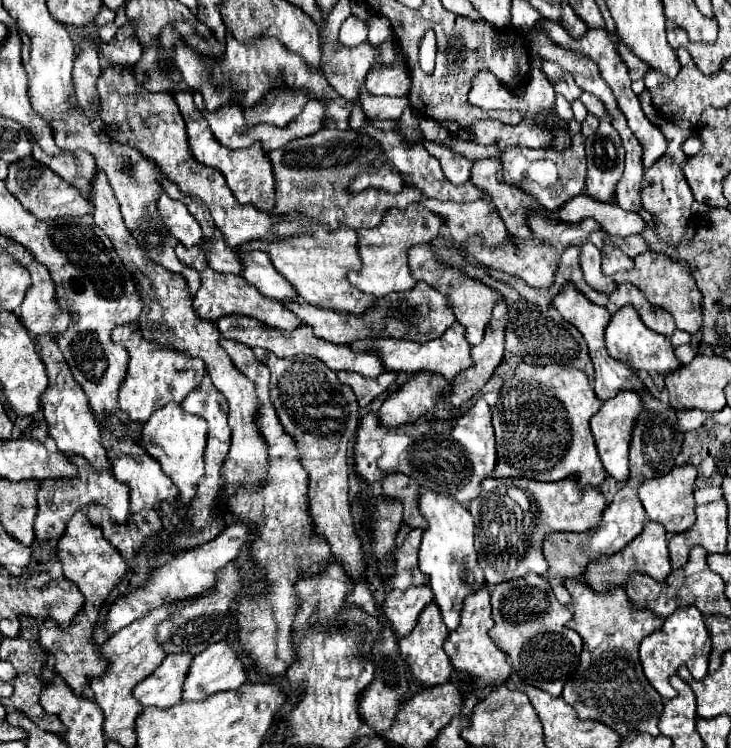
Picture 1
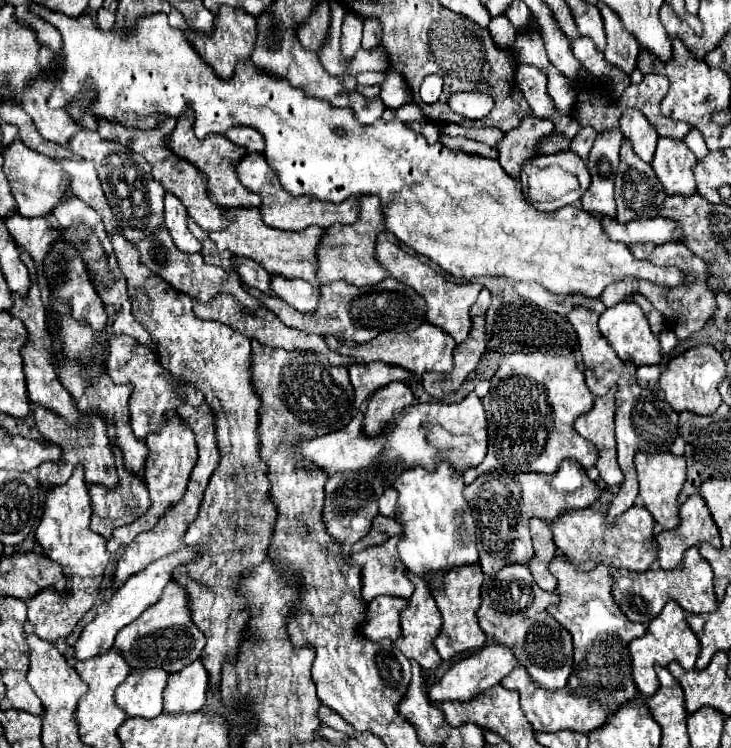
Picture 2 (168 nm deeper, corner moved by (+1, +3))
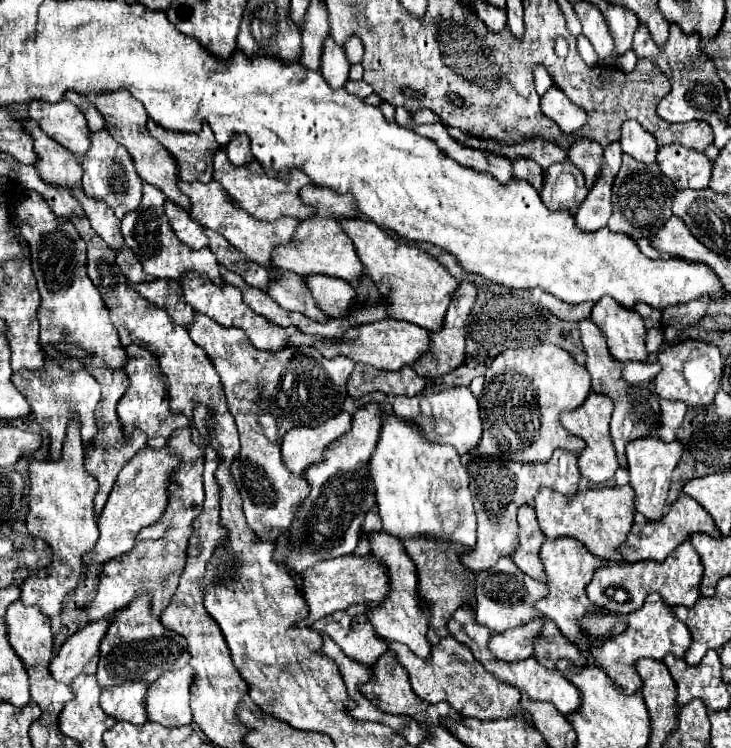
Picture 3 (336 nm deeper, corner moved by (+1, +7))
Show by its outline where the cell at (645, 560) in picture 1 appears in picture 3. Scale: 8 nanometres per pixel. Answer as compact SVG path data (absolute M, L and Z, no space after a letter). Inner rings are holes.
M626 486L614 488L590 488L584 492L576 492L572 496L558 494L550 488L540 488L534 498L534 510L538 516L538 524L548 540L556 540L562 536L570 536L580 540L594 556L608 562L624 562L616 552L620 544L626 542L626 532L632 528L634 516L634 490Z

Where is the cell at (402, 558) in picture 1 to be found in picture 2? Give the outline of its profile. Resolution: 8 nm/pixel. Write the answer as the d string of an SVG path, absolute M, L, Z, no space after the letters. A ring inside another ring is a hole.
M392 536L378 546L370 546L350 560L362 566L362 598L372 600L380 594L394 594L410 598L414 584L406 576L406 564L398 554L398 542L402 536Z

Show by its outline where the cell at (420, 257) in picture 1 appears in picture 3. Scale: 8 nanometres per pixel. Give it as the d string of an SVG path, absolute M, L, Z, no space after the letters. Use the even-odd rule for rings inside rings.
M340 218L338 222L354 242L356 254L364 266L364 278L370 278L384 296L386 314L394 320L406 320L426 330L438 330L450 304L450 296L454 288L458 288L458 282L444 270L444 266L424 250L392 240L392 236L370 220Z

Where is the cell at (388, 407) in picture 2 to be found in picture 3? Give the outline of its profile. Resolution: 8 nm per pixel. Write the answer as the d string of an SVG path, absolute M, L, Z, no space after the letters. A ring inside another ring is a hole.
M370 402L356 410L352 416L352 428L338 440L324 448L324 460L306 468L302 478L310 486L310 494L298 504L296 518L290 524L290 532L280 534L274 542L274 562L288 572L304 572L320 560L352 554L358 540L366 512L374 506L374 484L366 476L366 460L374 452L378 440L380 406Z

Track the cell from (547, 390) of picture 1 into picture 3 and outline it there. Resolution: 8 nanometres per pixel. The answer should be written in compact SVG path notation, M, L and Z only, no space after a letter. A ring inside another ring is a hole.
M542 344L536 348L516 348L500 352L486 370L484 390L478 396L480 402L480 416L482 416L482 438L478 446L470 452L474 456L498 456L506 460L548 460L556 448L570 450L574 454L582 452L586 446L578 436L572 436L566 428L560 426L560 412L578 408L586 396L590 394L590 374L584 366L578 366L570 354L554 344Z

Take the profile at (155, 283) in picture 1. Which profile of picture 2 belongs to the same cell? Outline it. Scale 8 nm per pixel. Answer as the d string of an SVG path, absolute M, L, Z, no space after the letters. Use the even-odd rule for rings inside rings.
M122 232L112 234L112 246L118 268L128 282L134 318L148 330L160 364L180 382L196 384L216 412L216 438L222 460L204 492L198 518L190 524L190 530L184 536L186 546L198 544L206 548L206 556L174 572L174 580L182 582L190 594L194 622L206 634L202 658L206 670L210 672L210 686L216 690L222 664L226 660L234 660L234 652L238 650L238 642L242 640L248 620L244 614L244 600L236 596L236 584L264 560L270 546L272 526L276 522L276 508L270 500L268 466L260 458L262 444L258 434L258 410L262 400L258 392L254 392L256 388L250 362L252 348L250 340L238 334L234 328L196 318L192 300L180 292L174 292L174 288L170 288L170 284L166 284L166 280L160 276L154 276L154 272L140 262L138 248L134 248L134 244L128 242Z

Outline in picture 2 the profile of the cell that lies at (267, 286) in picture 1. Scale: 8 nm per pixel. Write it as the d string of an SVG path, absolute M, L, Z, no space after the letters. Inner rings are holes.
M278 274L272 276L270 282L270 290L286 300L290 306L298 308L300 312L314 312L316 304L318 304L318 288L314 288L312 284L306 284L304 280L286 280Z

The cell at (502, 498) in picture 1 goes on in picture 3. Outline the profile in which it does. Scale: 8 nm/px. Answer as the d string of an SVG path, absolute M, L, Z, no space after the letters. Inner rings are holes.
M560 448L548 462L512 462L496 456L478 456L478 460L470 460L466 464L466 470L470 474L470 490L478 516L478 540L476 546L460 558L460 562L472 572L492 568L498 558L514 552L514 544L518 542L518 522L514 520L516 510L522 504L532 504L538 488L548 486L560 494L574 494L578 492L580 480L576 454Z

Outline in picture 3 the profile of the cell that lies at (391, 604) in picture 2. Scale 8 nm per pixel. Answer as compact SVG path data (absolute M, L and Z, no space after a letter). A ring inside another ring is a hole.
M354 604L348 610L324 616L310 628L320 636L330 636L340 646L340 650L346 652L348 658L364 666L372 666L374 660L386 652L386 642L378 638L366 620L368 606L370 604Z

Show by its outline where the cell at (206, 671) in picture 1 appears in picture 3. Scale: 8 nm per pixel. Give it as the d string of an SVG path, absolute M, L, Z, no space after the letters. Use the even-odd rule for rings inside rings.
M184 666L180 670L164 672L156 682L152 682L144 702L148 722L162 724L166 728L192 724L190 714L192 680L194 670Z

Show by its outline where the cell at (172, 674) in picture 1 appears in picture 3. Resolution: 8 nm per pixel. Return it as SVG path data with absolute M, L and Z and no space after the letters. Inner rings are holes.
M126 682L122 686L106 688L100 694L100 708L112 716L114 720L124 720L130 724L144 724L146 722L146 686L148 682Z

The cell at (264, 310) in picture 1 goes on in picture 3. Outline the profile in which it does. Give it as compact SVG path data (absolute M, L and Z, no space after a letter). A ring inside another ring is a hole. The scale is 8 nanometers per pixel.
M142 184L140 206L132 212L126 212L122 218L122 224L120 224L122 234L124 234L124 242L140 260L144 272L154 278L178 280L184 272L196 270L200 274L206 274L216 284L224 284L222 278L218 276L218 260L210 252L210 248L192 250L174 236L174 230L170 228L168 218L164 214L164 200L166 200L166 196L162 196L162 192L158 192L158 188L154 188L152 184Z

